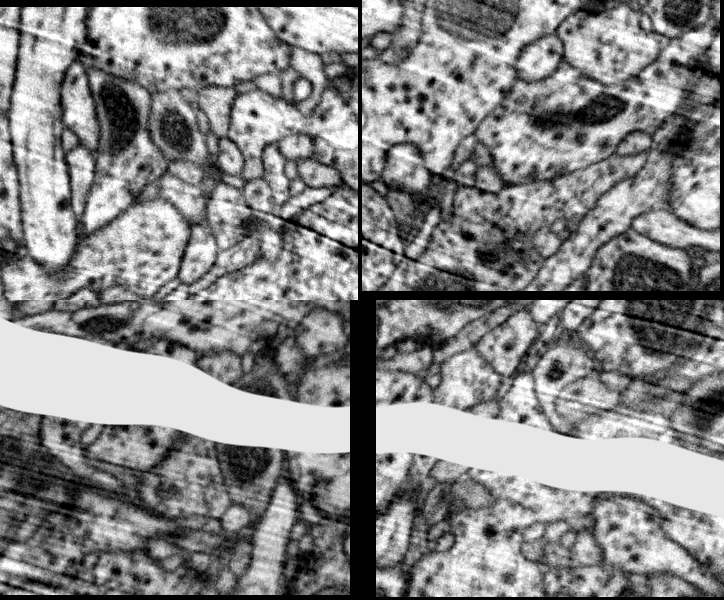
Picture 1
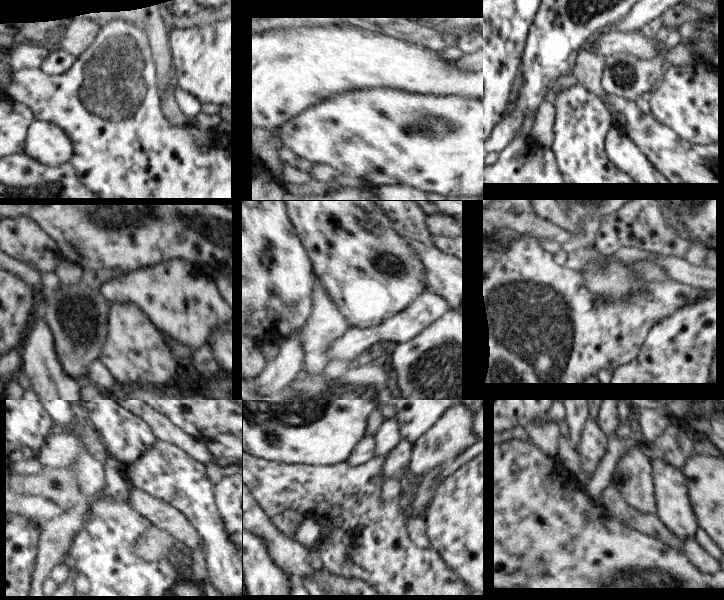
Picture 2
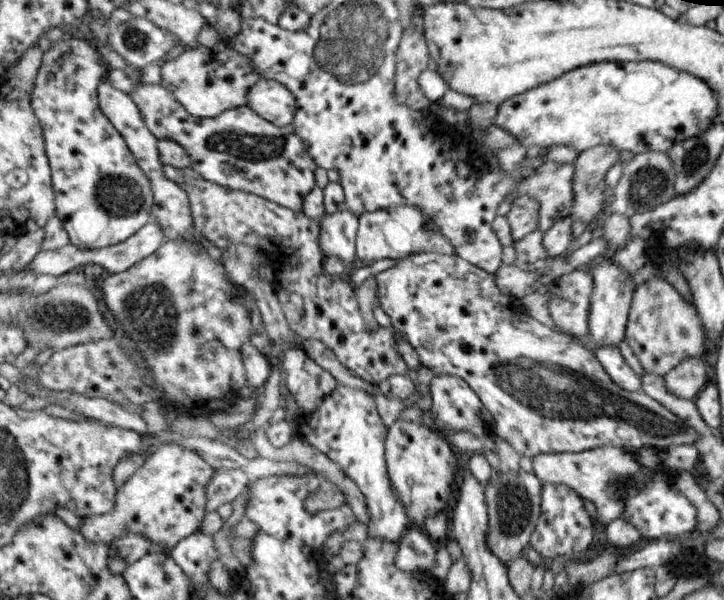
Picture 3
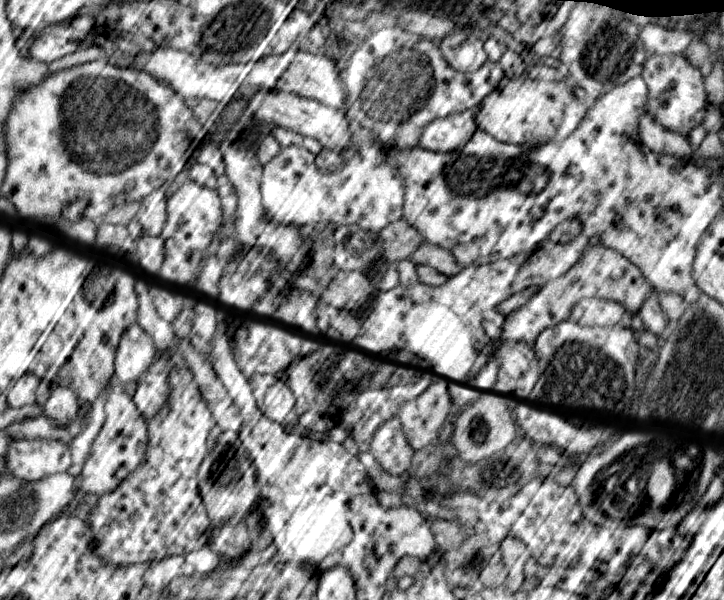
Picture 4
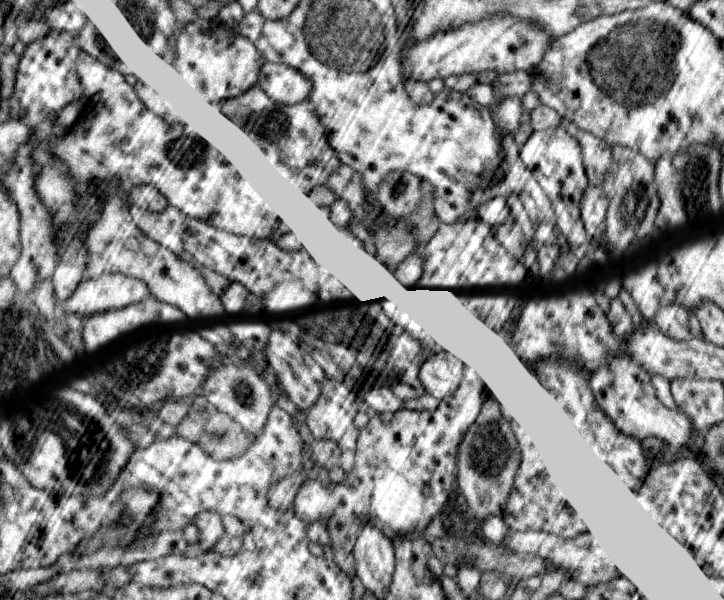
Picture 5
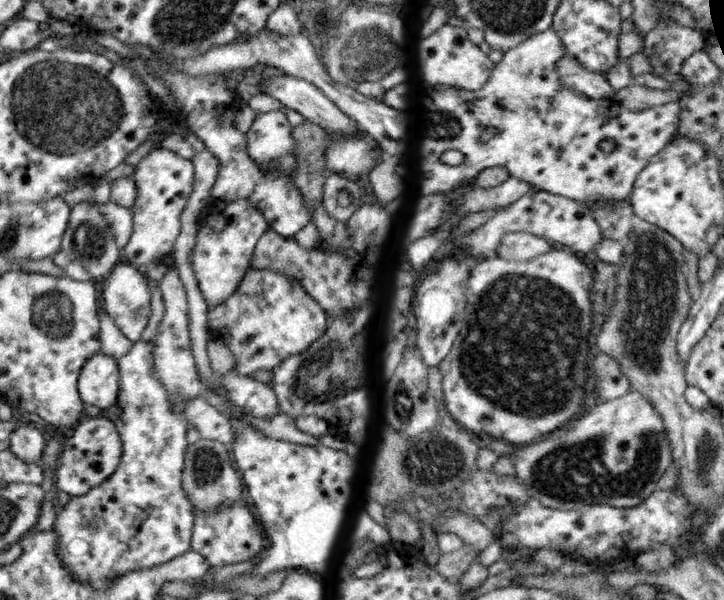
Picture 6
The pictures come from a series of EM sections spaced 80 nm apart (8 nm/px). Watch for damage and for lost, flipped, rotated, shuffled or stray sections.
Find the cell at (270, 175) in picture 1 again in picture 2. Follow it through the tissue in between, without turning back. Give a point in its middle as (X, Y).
(575, 404)

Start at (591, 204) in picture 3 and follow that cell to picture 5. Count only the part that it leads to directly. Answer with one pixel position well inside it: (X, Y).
(596, 156)

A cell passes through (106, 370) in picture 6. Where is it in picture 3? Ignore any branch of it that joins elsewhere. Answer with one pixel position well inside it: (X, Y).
(613, 287)

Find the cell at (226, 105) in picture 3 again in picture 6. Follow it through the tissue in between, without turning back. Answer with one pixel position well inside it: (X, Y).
(445, 60)

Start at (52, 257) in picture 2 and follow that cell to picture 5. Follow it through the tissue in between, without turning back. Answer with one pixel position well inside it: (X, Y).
(440, 376)

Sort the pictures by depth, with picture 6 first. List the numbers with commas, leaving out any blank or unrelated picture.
6, 4, 5, 1, 2, 3

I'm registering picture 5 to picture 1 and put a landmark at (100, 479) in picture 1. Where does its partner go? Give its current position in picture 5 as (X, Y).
(668, 457)

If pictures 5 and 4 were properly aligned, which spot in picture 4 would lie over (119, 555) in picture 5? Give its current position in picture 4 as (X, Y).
(595, 582)

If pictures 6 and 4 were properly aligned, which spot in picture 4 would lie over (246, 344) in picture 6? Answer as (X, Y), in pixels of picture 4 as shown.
(257, 337)

